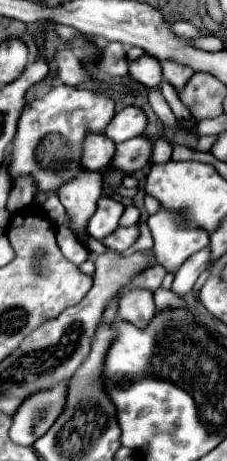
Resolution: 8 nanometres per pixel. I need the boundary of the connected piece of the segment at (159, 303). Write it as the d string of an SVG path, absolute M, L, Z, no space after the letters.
M159 287L154 292L154 302L159 313L162 309L188 307L185 300L176 296L170 289Z

